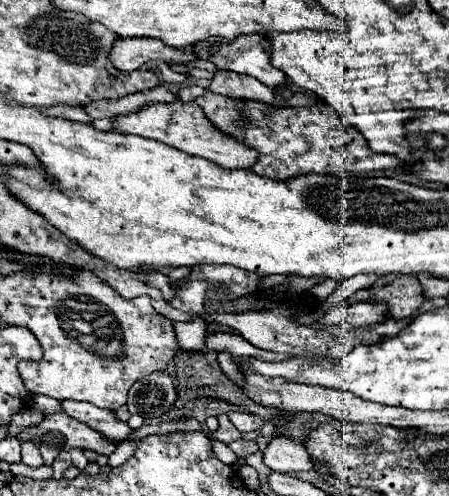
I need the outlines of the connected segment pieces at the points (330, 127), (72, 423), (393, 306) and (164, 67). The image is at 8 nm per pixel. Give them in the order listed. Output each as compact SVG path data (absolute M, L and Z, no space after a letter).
M206 92L196 98L196 104L206 112L210 122L222 132L246 142L250 148L258 148L258 162L252 168L258 176L272 180L288 180L300 174L336 174L354 172L366 174L372 170L402 168L400 160L388 154L376 154L368 148L364 136L352 128L342 126L338 112L324 102L310 108L276 108L256 100L238 100Z
M48 414L40 424L20 430L16 438L34 442L40 448L46 464L52 464L58 456L58 450L64 448L88 448L104 456L110 456L114 452L114 444L106 442L100 432L78 420L72 420L66 414Z
M380 276L372 292L374 302L388 304L388 314L396 320L412 316L426 302L418 276Z
M159 60L157 64L157 68L159 69L161 78L164 82L168 84L181 84L185 81L186 75L174 72L166 63L162 62L161 60Z

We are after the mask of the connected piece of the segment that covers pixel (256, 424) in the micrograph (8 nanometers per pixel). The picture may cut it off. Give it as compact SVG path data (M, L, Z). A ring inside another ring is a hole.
M230 412L228 414L230 422L240 430L240 432L250 432L250 430L260 430L264 426L262 418L246 414L246 412Z

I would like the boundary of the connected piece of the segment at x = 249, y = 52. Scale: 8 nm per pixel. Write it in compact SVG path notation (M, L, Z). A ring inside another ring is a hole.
M260 34L238 36L238 38L232 40L232 42L228 42L228 40L224 40L224 38L208 38L206 42L198 42L198 44L194 46L194 52L196 52L202 60L214 62L220 70L230 70L230 72L236 72L236 74L252 76L252 78L260 80L262 84L266 84L266 86L270 86L270 88L280 88L280 86L286 82L286 74L270 64L270 54L272 54L270 40L268 40L266 36L260 36Z

